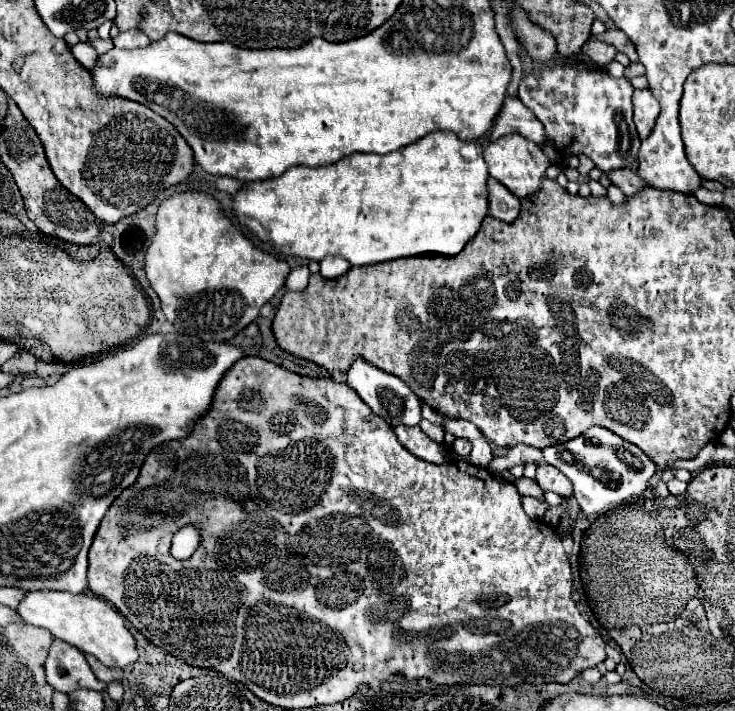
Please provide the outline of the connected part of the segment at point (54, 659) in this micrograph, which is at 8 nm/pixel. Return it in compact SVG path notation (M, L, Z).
M54 640L50 646L48 658L46 658L46 682L54 690L66 692L66 694L80 688L106 690L106 684L96 680L96 676L92 674L84 654L62 640Z

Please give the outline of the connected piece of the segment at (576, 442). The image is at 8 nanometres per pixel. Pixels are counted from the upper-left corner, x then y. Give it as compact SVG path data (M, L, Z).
M600 426L588 428L570 442L544 448L542 453L546 463L556 466L572 482L578 504L584 504L584 514L604 514L622 506L632 496L644 496L656 472L656 464L638 446L624 442L620 436Z

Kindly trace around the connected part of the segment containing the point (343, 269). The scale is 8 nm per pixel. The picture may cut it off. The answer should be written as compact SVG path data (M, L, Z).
M324 256L324 260L320 260L320 274L326 278L336 278L346 274L350 268L350 264L340 258L340 256Z

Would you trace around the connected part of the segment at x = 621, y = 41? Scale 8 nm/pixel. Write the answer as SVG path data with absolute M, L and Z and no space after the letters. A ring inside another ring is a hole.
M614 28L614 30L606 30L604 34L600 34L600 36L598 36L598 40L606 42L606 44L612 44L618 52L626 54L632 62L636 62L636 60L638 60L638 54L636 54L634 44L630 42L630 38L628 38L622 30L618 30L618 28Z

